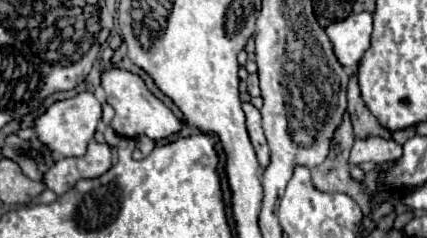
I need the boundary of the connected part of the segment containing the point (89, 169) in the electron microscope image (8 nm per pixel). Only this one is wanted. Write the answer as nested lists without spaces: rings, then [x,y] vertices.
[[[91,141],[83,157],[61,159],[49,171],[43,183],[57,195],[67,193],[79,179],[95,179],[111,169],[111,147],[107,143]]]

